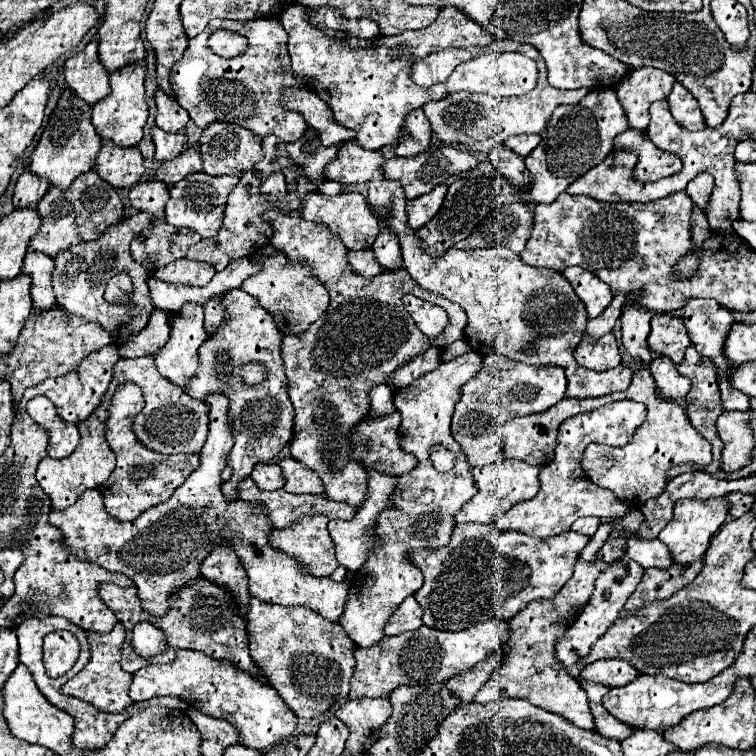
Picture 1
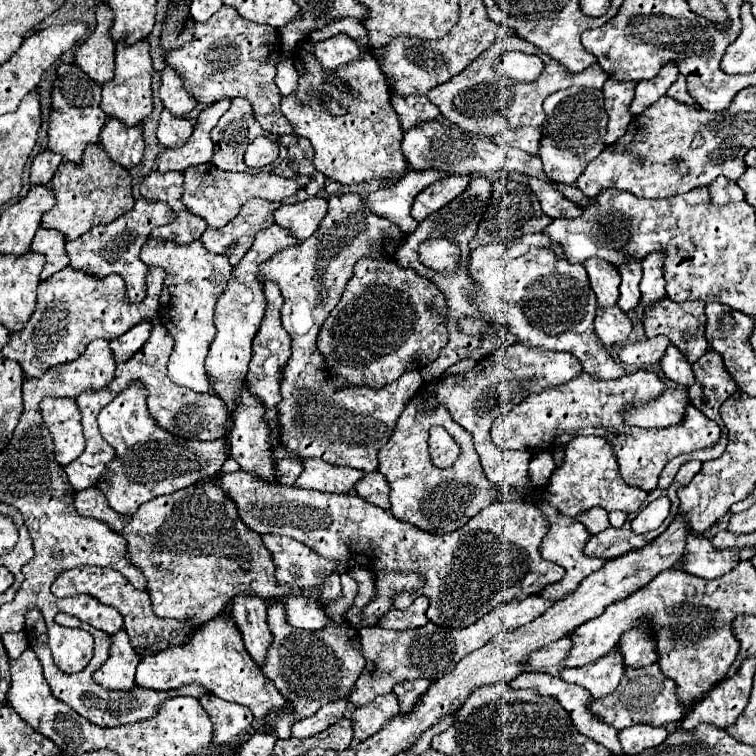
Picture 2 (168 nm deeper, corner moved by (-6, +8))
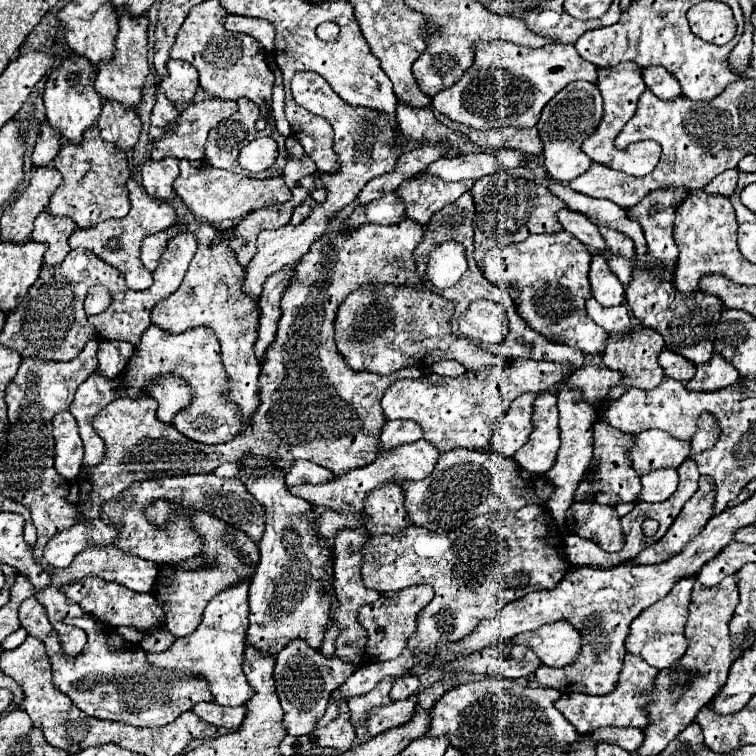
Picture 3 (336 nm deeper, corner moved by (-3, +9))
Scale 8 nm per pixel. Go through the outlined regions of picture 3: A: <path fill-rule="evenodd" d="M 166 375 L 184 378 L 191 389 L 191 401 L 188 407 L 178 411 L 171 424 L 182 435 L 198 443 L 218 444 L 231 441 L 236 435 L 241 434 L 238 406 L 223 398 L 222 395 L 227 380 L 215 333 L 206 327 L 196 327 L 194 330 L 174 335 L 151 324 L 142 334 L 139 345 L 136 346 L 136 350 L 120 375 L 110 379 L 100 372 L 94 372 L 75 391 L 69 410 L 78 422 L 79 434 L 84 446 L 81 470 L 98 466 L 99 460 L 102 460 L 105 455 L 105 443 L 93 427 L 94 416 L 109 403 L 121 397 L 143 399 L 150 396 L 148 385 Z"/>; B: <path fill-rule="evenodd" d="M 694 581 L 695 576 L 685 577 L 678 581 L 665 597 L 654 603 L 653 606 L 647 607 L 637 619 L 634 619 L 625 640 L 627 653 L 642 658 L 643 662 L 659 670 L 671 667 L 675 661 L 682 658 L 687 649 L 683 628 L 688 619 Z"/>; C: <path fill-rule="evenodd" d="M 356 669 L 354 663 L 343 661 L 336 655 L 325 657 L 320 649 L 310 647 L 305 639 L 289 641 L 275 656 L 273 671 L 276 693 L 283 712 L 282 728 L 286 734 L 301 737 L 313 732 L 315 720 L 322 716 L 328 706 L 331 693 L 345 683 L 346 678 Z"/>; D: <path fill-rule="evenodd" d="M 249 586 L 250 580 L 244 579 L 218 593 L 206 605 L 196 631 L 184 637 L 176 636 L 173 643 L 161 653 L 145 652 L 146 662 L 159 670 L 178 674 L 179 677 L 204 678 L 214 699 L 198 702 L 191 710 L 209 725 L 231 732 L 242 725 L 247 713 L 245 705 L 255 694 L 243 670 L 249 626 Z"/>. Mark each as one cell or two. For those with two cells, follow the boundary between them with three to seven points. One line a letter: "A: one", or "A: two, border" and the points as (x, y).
A: one
B: one
C: one
D: two, border (213, 702), (222, 705), (242, 704), (244, 706)

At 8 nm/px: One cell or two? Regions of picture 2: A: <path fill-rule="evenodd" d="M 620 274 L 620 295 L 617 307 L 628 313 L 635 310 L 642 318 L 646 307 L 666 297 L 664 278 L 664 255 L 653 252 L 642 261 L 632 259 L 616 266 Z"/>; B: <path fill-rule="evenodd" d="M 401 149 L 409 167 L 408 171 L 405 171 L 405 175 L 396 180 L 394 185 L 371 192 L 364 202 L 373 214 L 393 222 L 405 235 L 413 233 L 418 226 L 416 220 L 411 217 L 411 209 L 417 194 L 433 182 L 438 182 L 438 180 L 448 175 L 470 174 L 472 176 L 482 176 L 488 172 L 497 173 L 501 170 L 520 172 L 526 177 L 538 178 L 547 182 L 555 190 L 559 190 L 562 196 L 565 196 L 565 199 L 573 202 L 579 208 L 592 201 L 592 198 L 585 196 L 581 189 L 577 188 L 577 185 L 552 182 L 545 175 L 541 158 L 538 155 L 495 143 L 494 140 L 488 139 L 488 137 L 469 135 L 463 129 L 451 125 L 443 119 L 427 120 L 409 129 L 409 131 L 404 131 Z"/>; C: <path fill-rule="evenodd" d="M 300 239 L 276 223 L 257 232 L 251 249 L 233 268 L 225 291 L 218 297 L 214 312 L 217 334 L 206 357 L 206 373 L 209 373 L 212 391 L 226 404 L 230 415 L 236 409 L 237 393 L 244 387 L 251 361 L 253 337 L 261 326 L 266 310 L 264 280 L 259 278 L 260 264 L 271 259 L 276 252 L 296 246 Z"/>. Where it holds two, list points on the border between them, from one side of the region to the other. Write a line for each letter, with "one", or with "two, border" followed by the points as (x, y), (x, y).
A: two, border (642, 261), (639, 282), (640, 297), (638, 306), (633, 309)
B: two, border (409, 168), (420, 170), (433, 167), (448, 174)
C: one

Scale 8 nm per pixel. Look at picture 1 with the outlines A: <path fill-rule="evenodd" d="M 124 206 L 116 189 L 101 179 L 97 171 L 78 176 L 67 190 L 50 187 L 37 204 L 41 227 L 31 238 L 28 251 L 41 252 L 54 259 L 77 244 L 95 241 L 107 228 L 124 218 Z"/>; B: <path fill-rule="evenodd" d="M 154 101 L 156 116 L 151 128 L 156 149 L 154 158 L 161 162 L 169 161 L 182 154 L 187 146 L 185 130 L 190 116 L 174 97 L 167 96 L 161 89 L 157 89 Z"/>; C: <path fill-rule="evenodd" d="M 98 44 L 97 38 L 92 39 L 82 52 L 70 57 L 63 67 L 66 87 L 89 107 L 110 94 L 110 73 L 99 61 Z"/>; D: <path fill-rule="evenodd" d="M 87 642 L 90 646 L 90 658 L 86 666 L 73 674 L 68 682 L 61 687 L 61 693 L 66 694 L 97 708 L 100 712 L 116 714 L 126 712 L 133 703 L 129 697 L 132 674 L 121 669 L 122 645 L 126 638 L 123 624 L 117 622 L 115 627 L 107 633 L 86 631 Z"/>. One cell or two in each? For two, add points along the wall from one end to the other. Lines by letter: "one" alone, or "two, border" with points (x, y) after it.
A: one
B: two, border (154, 125), (166, 131), (184, 132)
C: one
D: one

